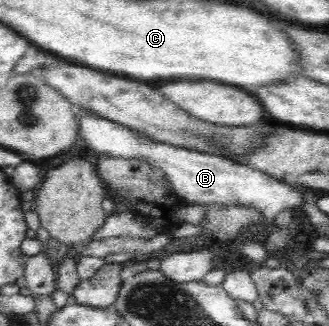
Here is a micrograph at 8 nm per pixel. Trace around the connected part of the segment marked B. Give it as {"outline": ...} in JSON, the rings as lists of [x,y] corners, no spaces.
{"outline":[[[76,107],[74,110],[76,119],[78,119],[79,135],[88,150],[114,158],[142,159],[150,163],[169,179],[171,190],[178,197],[181,196],[190,203],[222,206],[244,205],[258,208],[266,218],[274,218],[278,212],[283,212],[288,208],[298,208],[304,204],[304,198],[298,190],[267,177],[260,171],[234,163],[230,159],[224,159],[218,154],[206,154],[153,140],[130,127],[92,114],[84,108]]]}

